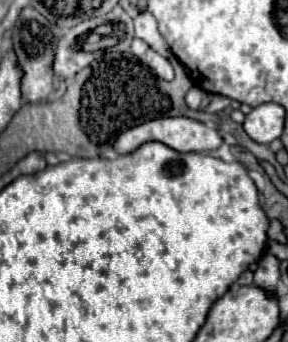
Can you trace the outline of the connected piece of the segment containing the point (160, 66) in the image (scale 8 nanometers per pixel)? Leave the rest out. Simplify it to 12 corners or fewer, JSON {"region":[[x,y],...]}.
{"region":[[152,48],[144,54],[144,64],[162,80],[172,80],[170,62]]}

